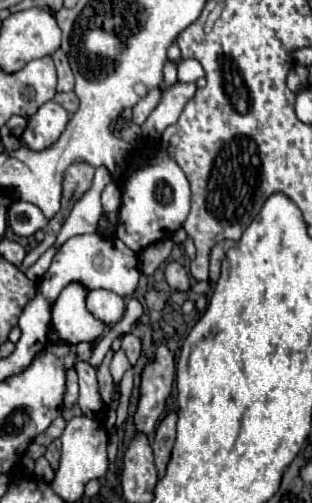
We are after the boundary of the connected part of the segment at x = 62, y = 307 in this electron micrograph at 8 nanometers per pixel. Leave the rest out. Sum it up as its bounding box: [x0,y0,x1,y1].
[52,282,106,340]

